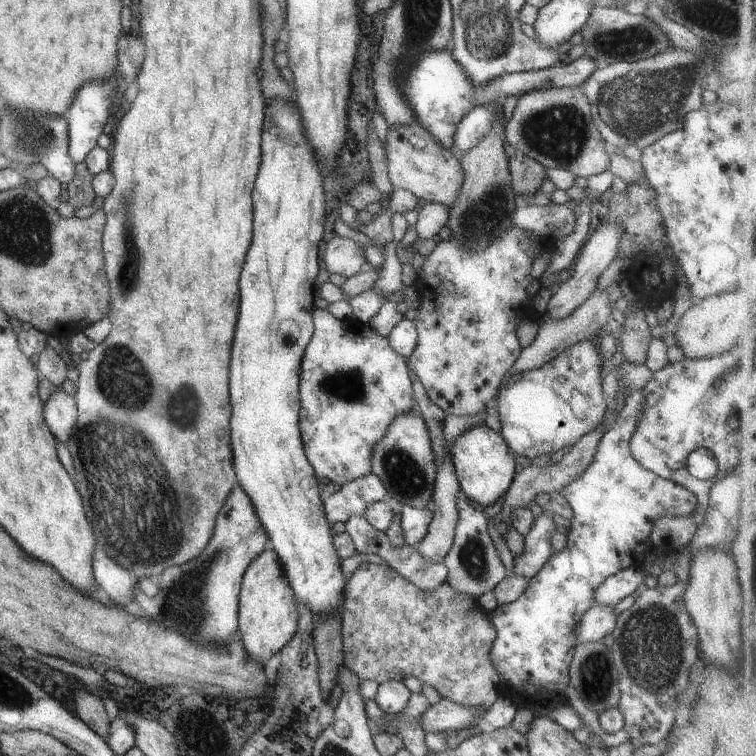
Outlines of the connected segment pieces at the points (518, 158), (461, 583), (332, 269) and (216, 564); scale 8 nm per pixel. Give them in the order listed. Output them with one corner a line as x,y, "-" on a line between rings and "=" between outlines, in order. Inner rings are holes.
516,153
508,158
511,187
515,196
527,196
537,192
545,180
545,167
536,160
=
459,494
457,502
455,502
458,519
454,528
453,544
449,547
442,562
448,570
445,582
455,592
471,596
473,600
477,600
485,592
491,591
497,582
506,577
504,566
497,556
493,542
487,533
489,520
495,518
496,514
501,512
503,495
501,494
501,498
497,498
493,504
489,504
483,510
472,508
462,494
=
335,235
325,243
323,262
330,274
349,278
366,267
363,248
353,240
=
235,482
216,514
211,538
205,544
205,548
201,549
199,556
183,564
165,568
156,578
157,594
152,597
147,597
139,591
136,583
133,586
132,600
137,608
141,606
143,610
149,612
149,616
153,618
153,622
157,626
173,630
175,634
181,632
183,636
187,634
185,630
193,630
191,642
197,646
205,646
205,644
223,646
225,642
236,638
239,591
243,573
251,560
267,548
269,548
267,534
265,534
259,518
255,516
253,504
247,498
247,494
239,488
239,484

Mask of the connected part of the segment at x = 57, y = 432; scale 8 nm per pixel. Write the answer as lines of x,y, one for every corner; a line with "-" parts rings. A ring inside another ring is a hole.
57,386
57,390
53,390
51,396
43,403
43,420
56,442
65,445
65,440
77,420
77,408
73,396

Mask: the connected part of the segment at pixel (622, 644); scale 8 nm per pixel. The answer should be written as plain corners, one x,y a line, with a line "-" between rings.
677,580
669,587
657,585
653,589
645,589
633,604
616,616
613,630
610,632
613,643
607,646
611,650
611,658
618,672
619,702
617,710
623,717
623,730
627,733
631,746
637,748
646,744
659,744
668,737
674,724
677,700
675,696
685,688
687,670
679,670
681,664
693,664
697,658
697,632
691,619
686,615
683,604
683,592
686,584

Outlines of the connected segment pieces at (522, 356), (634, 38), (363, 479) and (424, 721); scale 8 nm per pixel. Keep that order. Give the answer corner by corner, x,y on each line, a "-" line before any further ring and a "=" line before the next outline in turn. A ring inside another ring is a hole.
595,290
587,296
587,300
583,300
577,310
573,310
569,316
563,318
563,320
553,320
553,318
547,318
544,314
542,315
541,324
537,327
532,342
525,348
521,349
518,360
513,362
513,366
507,370
505,376
517,376
521,372
527,370
533,370
533,368
539,368
541,364
545,364
548,360
551,360
556,354
559,354
561,350
565,350
567,346
575,344
577,340
583,340
585,338
595,338
597,330
607,329
608,325
611,324
609,317
609,306
607,298
609,292
606,290
=
591,6
589,16
579,28
579,33
584,48
583,56
591,58
599,66
651,58
664,52
670,44
665,32
655,22
651,22
645,15
629,14
621,7
=
373,473
365,474
351,482
340,485
334,494
322,499
325,520
331,524
344,524
349,516
362,516
369,502
382,500
386,496
383,483
=
439,699
421,714
419,722
424,732
436,733
471,727
481,716
482,712
477,706
461,706
447,699

